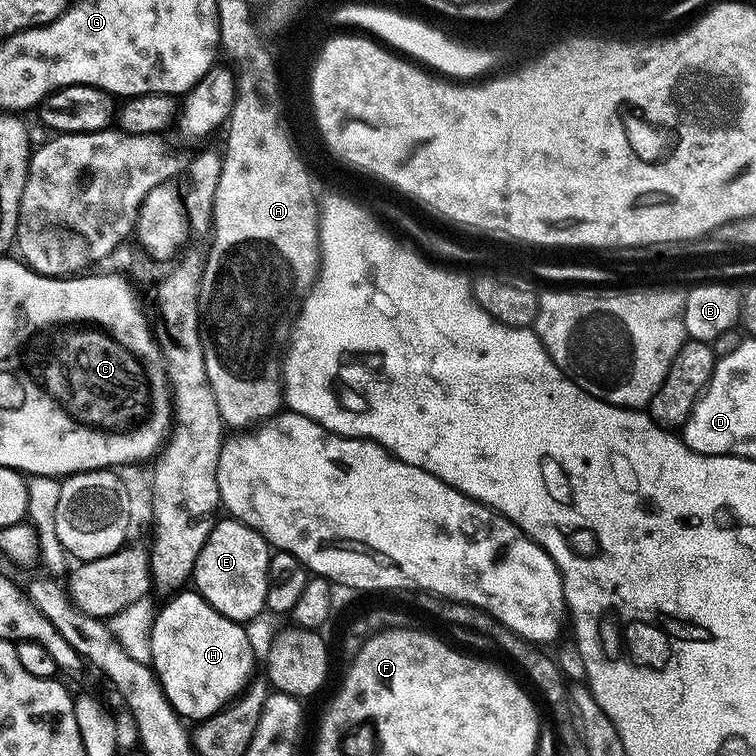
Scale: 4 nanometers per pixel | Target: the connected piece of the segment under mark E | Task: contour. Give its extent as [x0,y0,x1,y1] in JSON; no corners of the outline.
[191,518,269,622]

